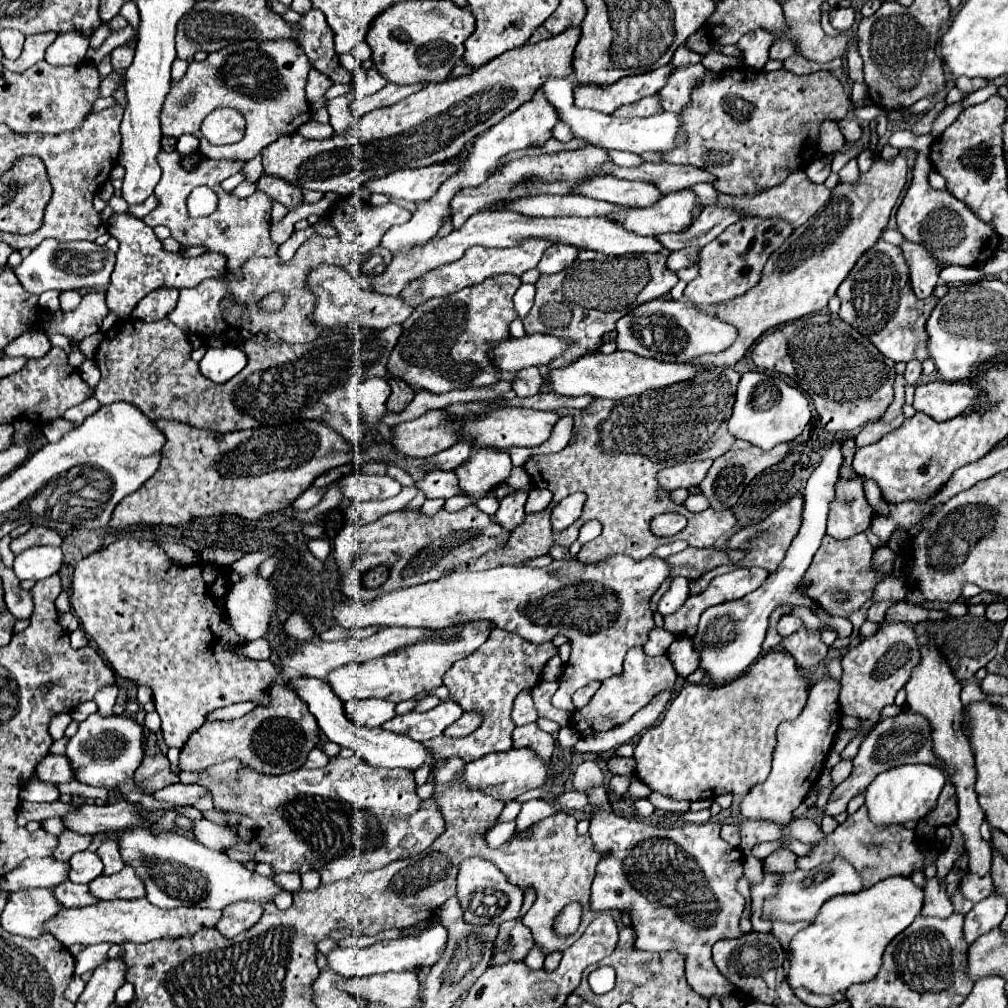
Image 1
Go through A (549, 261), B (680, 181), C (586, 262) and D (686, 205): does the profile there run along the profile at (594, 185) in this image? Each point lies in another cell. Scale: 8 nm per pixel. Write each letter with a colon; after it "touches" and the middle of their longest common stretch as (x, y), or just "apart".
A: apart
B: touches (637, 180)
C: apart
D: touches (644, 206)

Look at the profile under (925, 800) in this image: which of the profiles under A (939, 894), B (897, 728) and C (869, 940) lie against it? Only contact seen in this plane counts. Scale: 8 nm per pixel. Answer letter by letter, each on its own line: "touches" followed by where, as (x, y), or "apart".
A: apart
B: touches (901, 765)
C: apart

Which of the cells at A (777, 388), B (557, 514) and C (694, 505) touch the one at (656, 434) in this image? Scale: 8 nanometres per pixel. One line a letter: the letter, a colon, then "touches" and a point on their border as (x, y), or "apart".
A: touches (731, 410)
B: touches (573, 521)
C: touches (693, 511)

